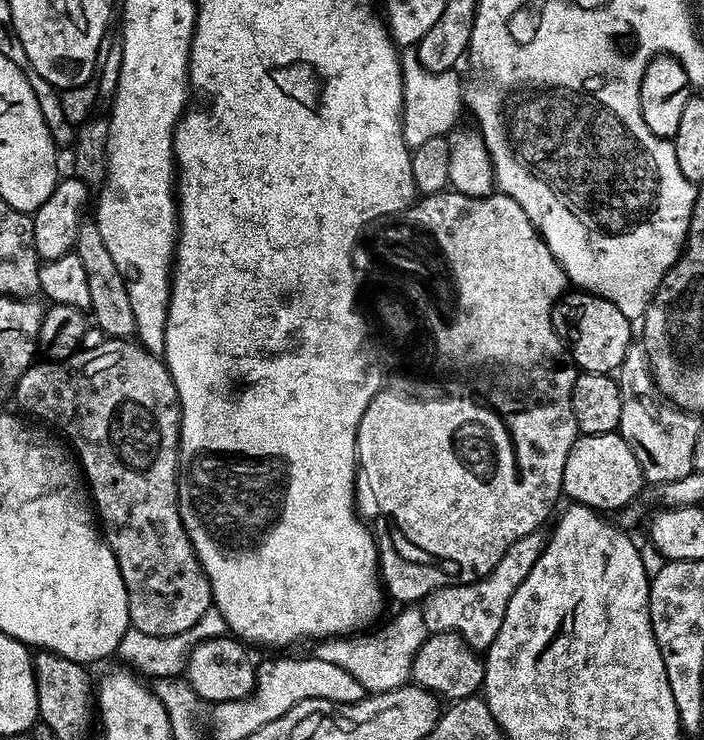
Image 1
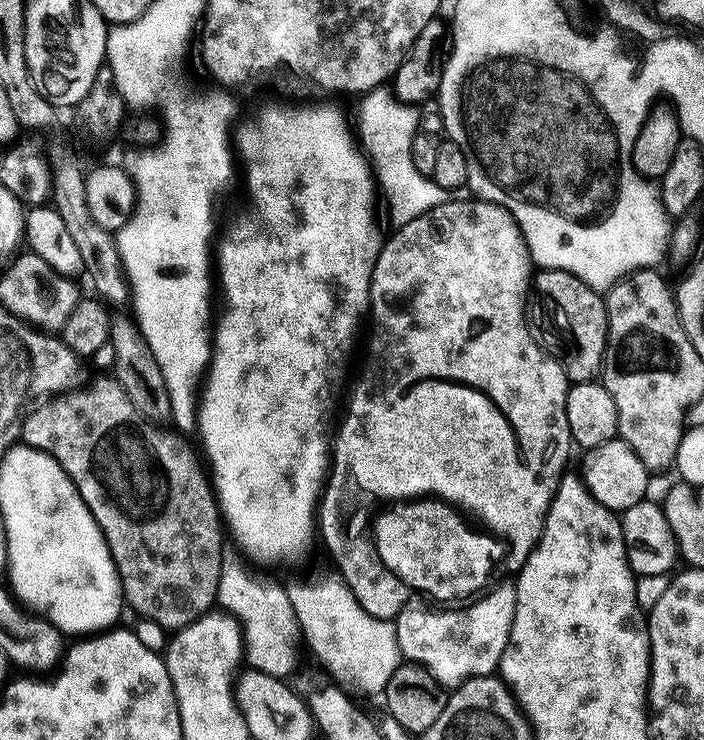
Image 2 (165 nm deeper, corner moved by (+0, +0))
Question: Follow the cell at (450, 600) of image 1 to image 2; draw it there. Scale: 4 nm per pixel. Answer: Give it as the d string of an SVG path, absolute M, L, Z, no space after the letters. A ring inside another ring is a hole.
M508 582L487 592L476 598L481 600L468 602L473 604L465 608L449 607L452 608L449 612L414 606L403 608L394 619L401 657L427 668L445 686L459 685L474 676L493 675L500 667L500 659L510 638L516 609L516 586Z

